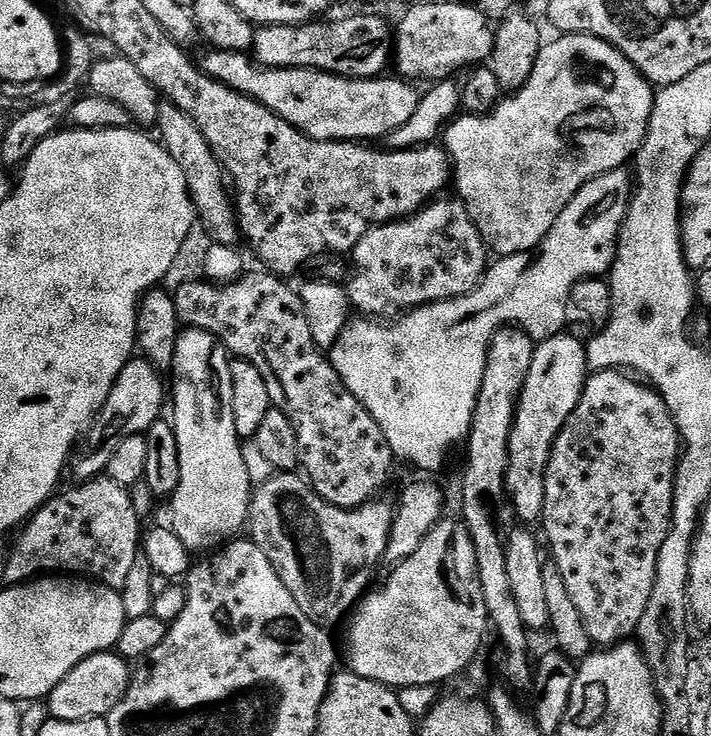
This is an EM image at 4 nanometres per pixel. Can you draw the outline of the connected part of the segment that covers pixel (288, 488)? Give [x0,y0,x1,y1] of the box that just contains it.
[246,472,393,626]

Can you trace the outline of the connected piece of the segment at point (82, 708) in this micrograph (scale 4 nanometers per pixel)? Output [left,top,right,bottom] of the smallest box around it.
[46,651,133,720]

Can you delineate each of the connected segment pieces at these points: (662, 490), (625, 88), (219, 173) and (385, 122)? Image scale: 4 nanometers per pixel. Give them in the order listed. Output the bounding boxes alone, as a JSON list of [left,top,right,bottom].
[[542,370,682,646],[442,34,656,257],[155,102,241,245],[202,48,422,142]]

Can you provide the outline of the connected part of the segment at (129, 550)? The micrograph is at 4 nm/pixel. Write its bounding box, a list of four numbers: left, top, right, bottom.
[2,478,142,590]

